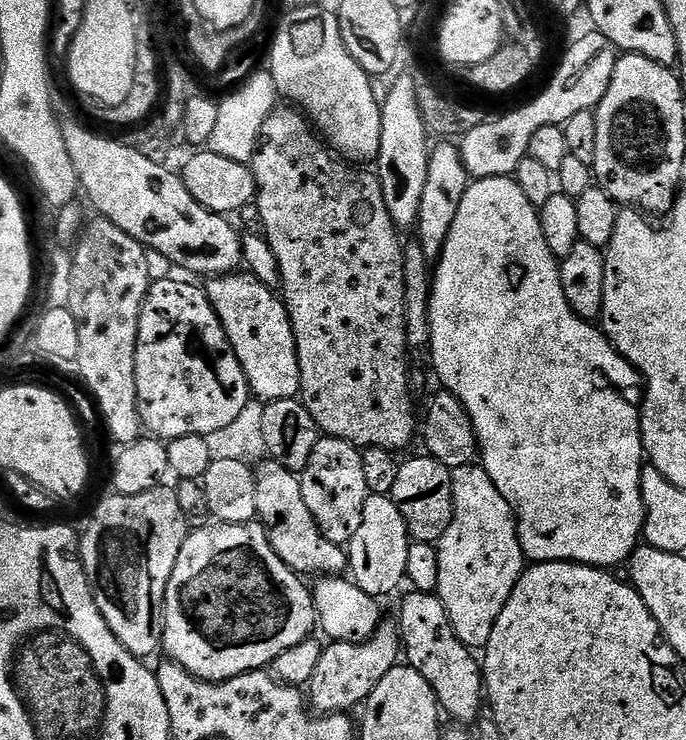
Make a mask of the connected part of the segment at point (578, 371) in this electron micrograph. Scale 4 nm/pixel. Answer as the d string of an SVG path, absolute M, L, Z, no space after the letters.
M491 176L485 180L473 179L469 183L466 194L462 198L462 206L458 206L458 214L454 214L454 226L450 226L450 234L446 246L442 250L440 259L434 268L432 277L432 297L430 298L430 353L432 352L432 368L436 371L436 376L441 380L443 391L449 392L454 398L458 398L458 402L462 402L462 406L466 410L466 414L470 414L470 422L476 431L476 443L478 445L478 460L486 470L486 474L490 474L490 482L494 482L494 486L498 486L498 494L502 494L502 498L506 498L506 502L510 502L512 512L516 515L516 529L520 535L520 545L524 551L525 557L532 562L547 562L549 560L563 560L573 564L589 564L591 568L603 568L605 570L615 569L615 564L620 564L629 559L632 553L638 547L638 541L644 534L644 503L642 502L642 470L646 467L646 457L644 454L644 443L642 442L642 434L640 433L640 410L639 407L624 397L624 392L632 392L636 387L639 389L642 384L642 377L636 371L636 367L631 364L624 356L617 352L615 346L608 341L608 337L595 323L584 320L578 314L574 314L574 310L570 306L570 302L566 302L566 294L562 290L562 278L560 277L560 266L554 254L550 254L550 246L546 246L546 238L542 238L542 226L540 225L540 214L537 205L530 202L530 198L526 198L526 194L516 184L515 179L506 176Z

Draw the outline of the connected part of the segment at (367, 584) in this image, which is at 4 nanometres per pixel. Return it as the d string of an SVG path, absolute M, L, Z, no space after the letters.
M369 495L362 510L362 526L346 546L351 579L366 594L385 598L406 580L406 554L410 537L408 527L391 496Z

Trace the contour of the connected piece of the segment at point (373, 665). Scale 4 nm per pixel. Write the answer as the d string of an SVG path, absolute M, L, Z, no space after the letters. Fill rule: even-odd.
M381 623L375 634L362 644L350 644L347 642L329 643L321 651L318 658L318 670L314 670L312 680L306 686L306 696L310 701L311 707L320 714L344 714L349 711L347 708L352 708L355 704L356 707L363 705L368 695L374 690L374 686L378 686L378 682L382 682L382 678L386 678L386 674L390 674L390 670L397 667L399 660L396 659L401 659L401 656L402 637L399 627L395 623Z

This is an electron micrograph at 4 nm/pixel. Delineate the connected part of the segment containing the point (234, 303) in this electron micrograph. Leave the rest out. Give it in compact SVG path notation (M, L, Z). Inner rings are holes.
M251 274L213 276L206 291L230 338L230 346L248 379L248 390L260 402L291 400L300 395L300 367L294 330L283 299Z

